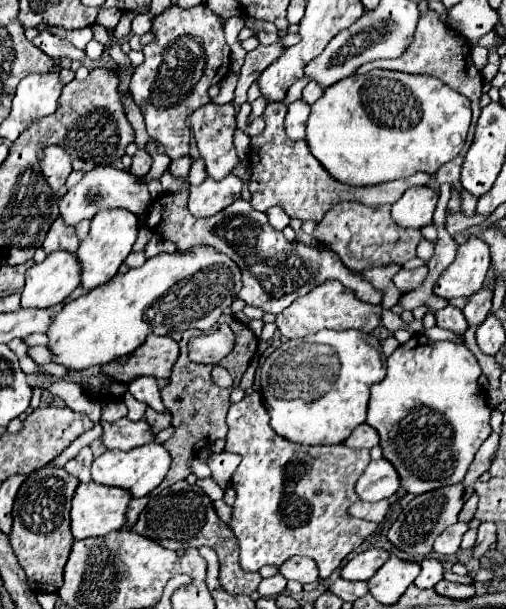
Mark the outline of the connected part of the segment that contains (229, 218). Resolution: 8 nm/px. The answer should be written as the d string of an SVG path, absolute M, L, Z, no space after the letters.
M182 188L172 194L162 194L148 212L148 228L160 232L166 240L172 240L178 250L188 250L196 244L208 244L214 250L230 256L242 270L242 290L238 292L238 298L242 298L250 306L258 306L264 312L280 314L284 308L288 308L298 296L310 292L318 284L326 280L338 280L346 288L358 292L360 300L366 300L370 304L380 304L380 292L374 290L366 280L362 280L358 274L346 270L346 266L340 262L340 258L332 250L320 250L312 244L302 242L288 242L282 232L274 230L268 224L268 218L264 212L254 210L246 200L236 200L222 212L210 218L194 218L190 210L186 208L189 188Z

